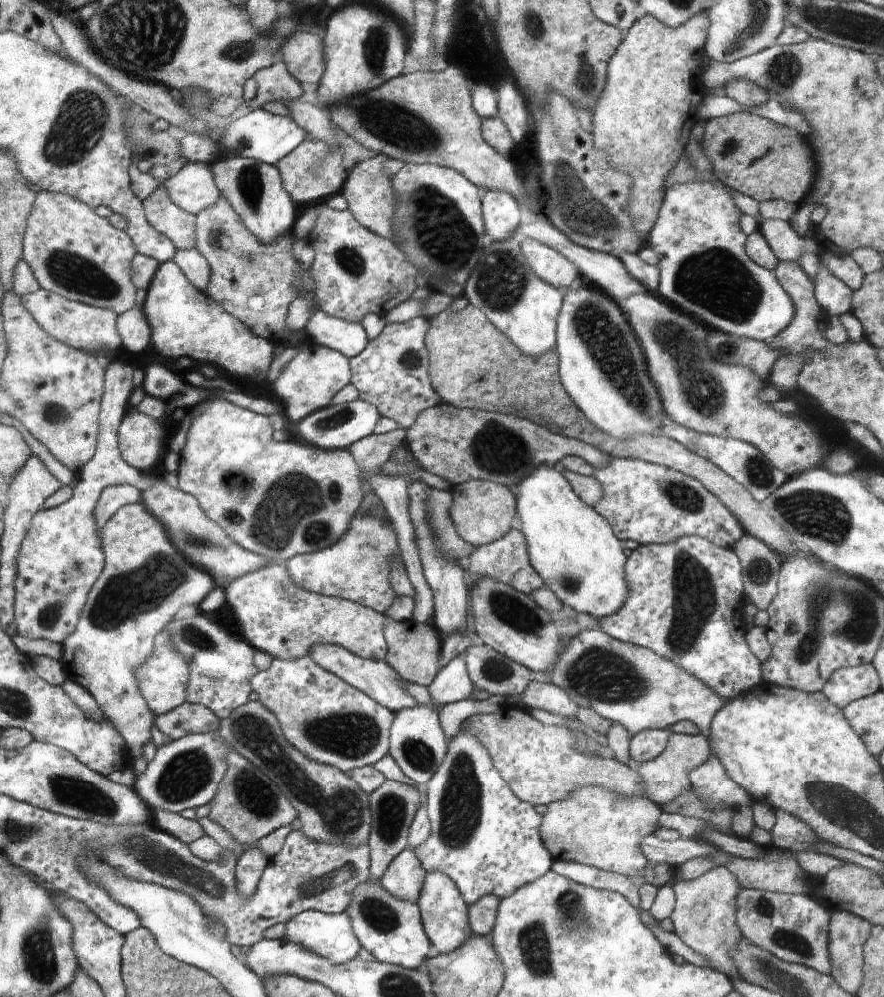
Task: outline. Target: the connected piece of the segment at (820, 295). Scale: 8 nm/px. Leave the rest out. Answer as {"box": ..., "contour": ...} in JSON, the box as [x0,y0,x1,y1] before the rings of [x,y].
{"box":[813,264,854,317],"contour":[[[822,264],[813,284],[816,301],[821,308],[826,310],[829,317],[839,317],[841,314],[851,312],[854,291],[848,288],[842,280],[838,280]]]}

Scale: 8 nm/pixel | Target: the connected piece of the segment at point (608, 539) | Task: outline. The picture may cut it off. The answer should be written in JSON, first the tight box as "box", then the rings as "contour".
{"box":[516,465,629,619],"contour":[[[556,465],[536,467],[530,475],[519,480],[517,487],[516,525],[525,539],[530,565],[544,586],[560,600],[560,603],[580,613],[588,613],[596,619],[615,614],[626,601],[629,589],[624,577],[627,557],[623,554],[620,540],[614,537],[611,526],[592,507],[582,503]]]}

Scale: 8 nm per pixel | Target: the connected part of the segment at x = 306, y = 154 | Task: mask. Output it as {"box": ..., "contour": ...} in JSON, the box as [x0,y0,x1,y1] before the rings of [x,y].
{"box":[275,139,348,205],"contour":[[[305,139],[290,155],[283,157],[275,166],[281,177],[282,187],[290,194],[295,204],[314,205],[340,194],[348,173],[341,166],[345,150],[343,144],[338,149],[330,149],[322,142]]]}

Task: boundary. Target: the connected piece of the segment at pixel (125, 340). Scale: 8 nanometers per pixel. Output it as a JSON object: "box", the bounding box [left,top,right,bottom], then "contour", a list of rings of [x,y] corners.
{"box":[117,308,151,354],"contour":[[[132,308],[117,316],[117,334],[121,336],[121,348],[132,354],[142,353],[150,349],[151,331],[140,308]]]}

